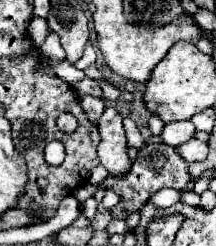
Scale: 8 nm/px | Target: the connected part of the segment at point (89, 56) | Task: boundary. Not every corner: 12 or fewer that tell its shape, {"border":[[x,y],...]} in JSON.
{"border":[[91,40],[76,67],[85,70],[96,62],[96,52]]}

